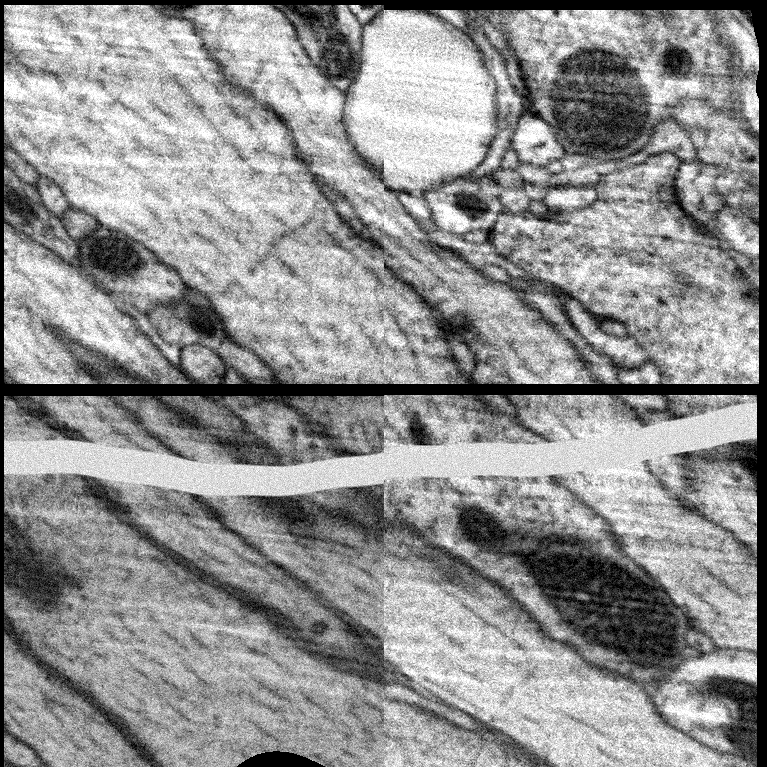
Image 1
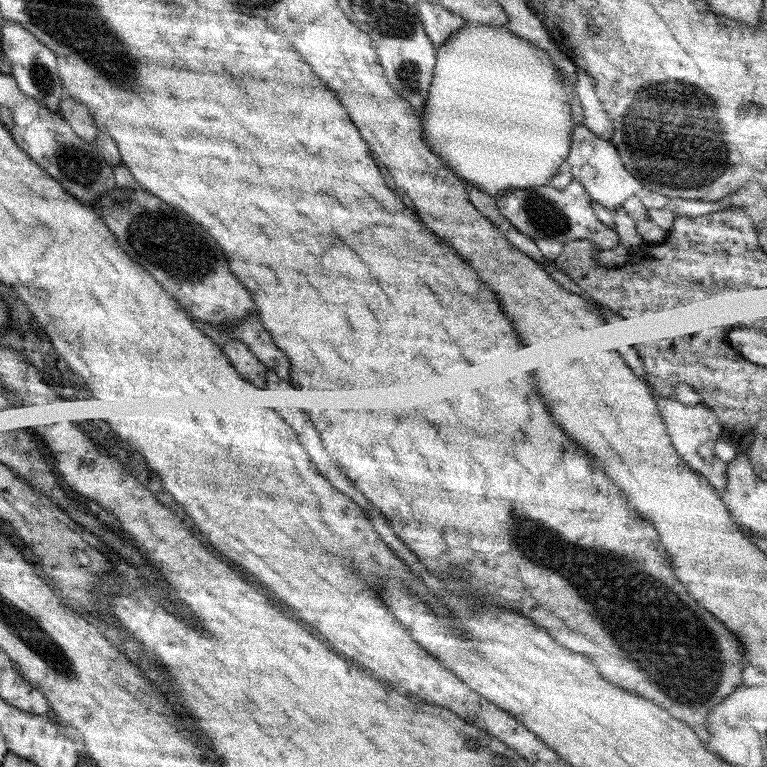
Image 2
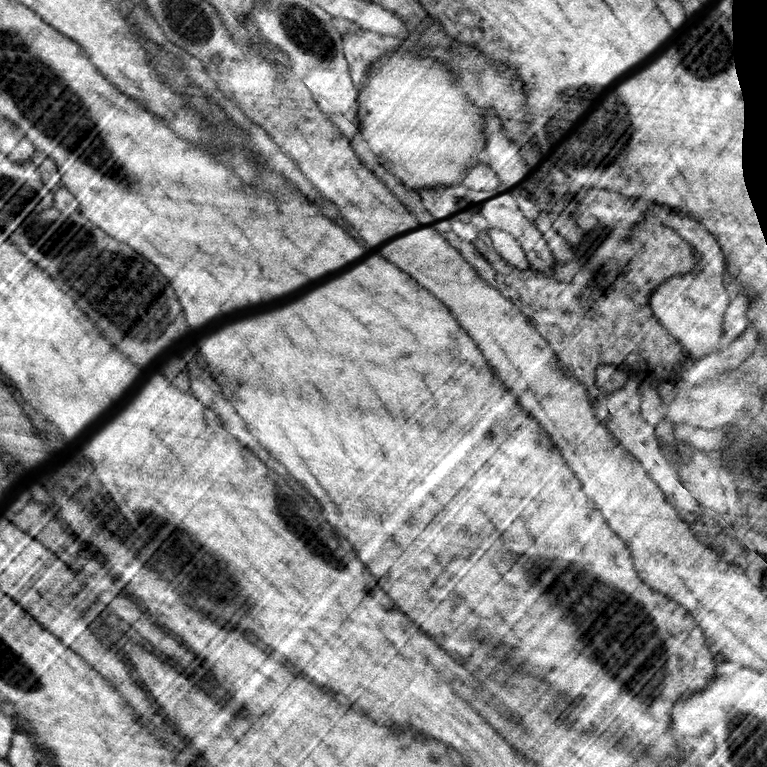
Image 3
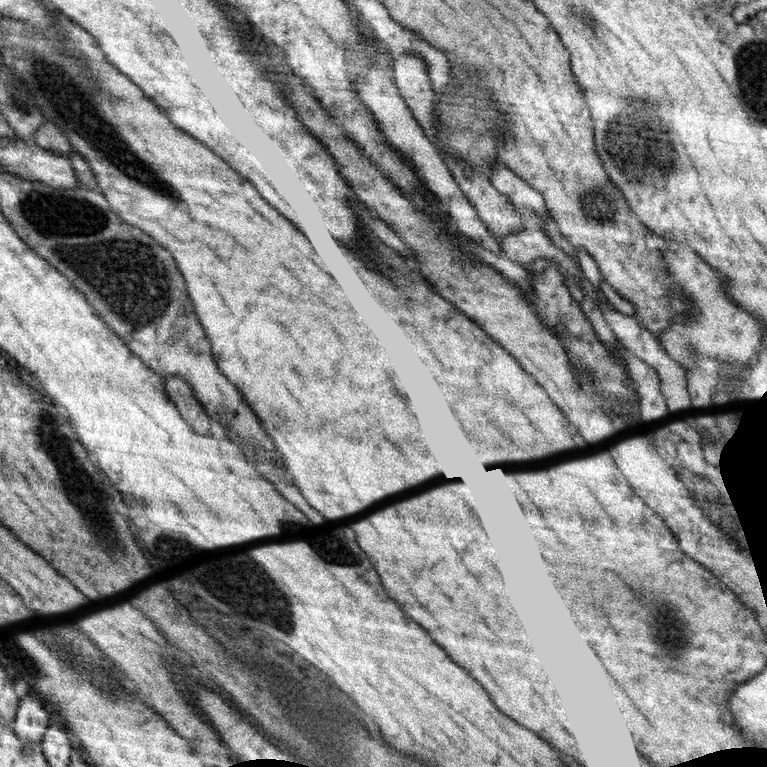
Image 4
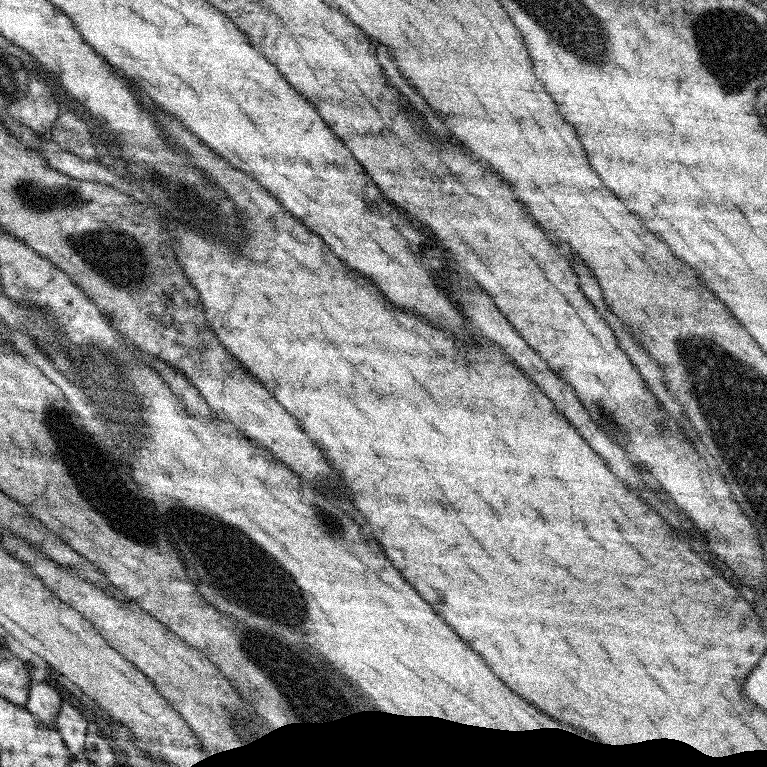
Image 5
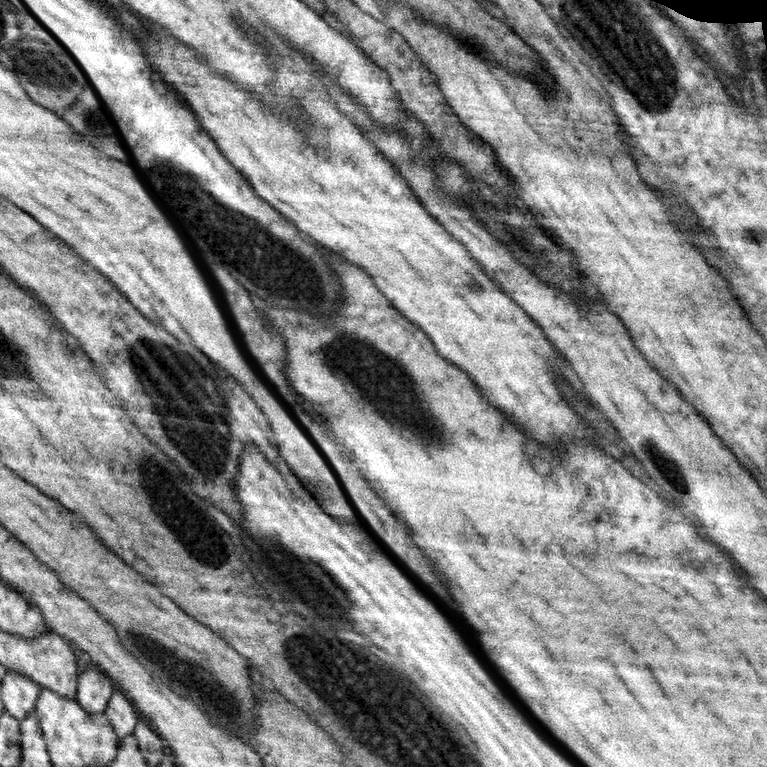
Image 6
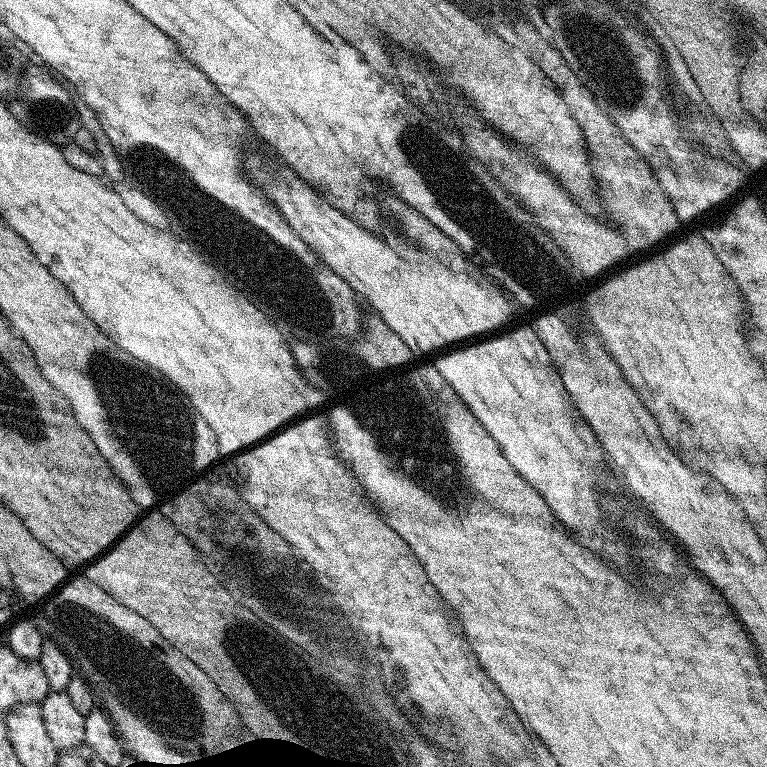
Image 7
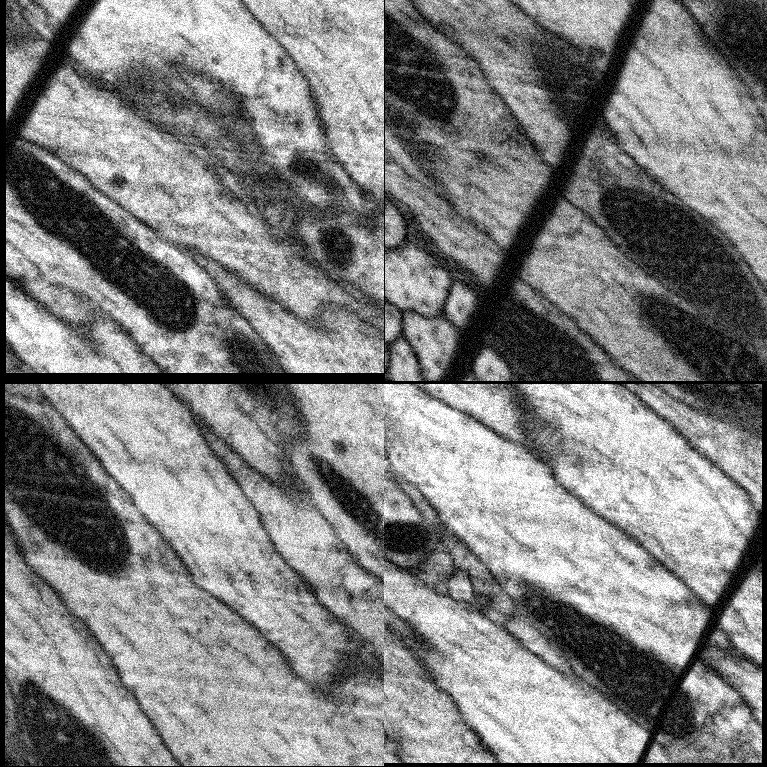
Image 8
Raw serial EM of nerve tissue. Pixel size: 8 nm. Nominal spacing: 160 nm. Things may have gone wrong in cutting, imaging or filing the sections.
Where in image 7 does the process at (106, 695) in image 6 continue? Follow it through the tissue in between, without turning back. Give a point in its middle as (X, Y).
(27, 642)

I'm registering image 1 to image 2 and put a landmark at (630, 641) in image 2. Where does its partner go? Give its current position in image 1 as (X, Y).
(593, 624)

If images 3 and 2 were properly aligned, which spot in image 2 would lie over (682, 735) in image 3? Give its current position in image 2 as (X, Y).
(734, 745)

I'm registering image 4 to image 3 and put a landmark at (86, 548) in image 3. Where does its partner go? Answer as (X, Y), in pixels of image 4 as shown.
(110, 584)

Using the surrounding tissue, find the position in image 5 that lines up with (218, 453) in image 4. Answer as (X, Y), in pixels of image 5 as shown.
(220, 419)

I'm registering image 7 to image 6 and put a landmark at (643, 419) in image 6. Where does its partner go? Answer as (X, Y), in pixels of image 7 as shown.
(593, 387)

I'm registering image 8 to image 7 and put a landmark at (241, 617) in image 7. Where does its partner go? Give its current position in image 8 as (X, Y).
(628, 271)

